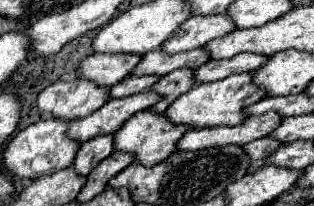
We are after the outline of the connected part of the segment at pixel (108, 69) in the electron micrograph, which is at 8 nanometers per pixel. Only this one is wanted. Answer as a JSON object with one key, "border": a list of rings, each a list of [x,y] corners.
{"border":[[[92,54],[80,64],[80,76],[100,86],[114,86],[132,74],[140,54]]]}

